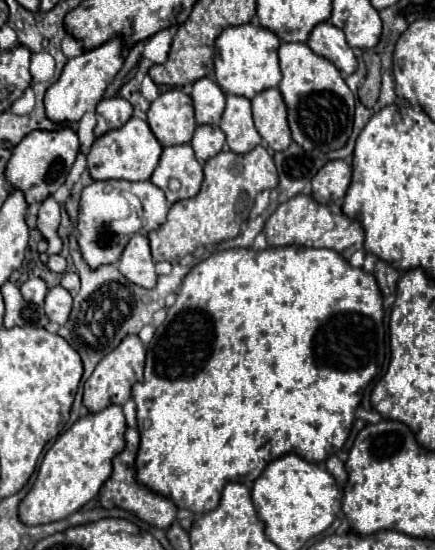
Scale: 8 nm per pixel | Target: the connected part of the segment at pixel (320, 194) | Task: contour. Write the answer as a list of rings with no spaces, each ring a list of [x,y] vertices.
[[[328,161],[312,179],[312,197],[320,203],[338,203],[344,199],[350,181],[352,165],[348,161]]]

